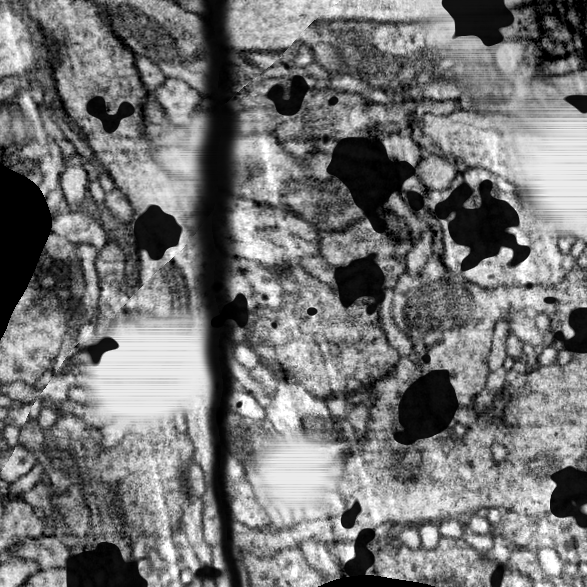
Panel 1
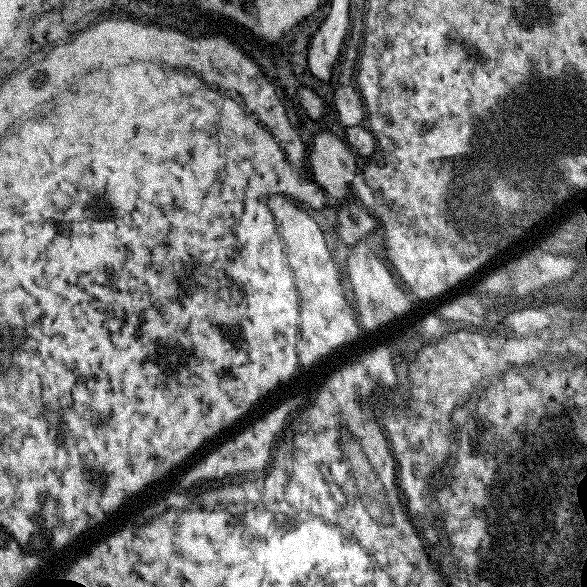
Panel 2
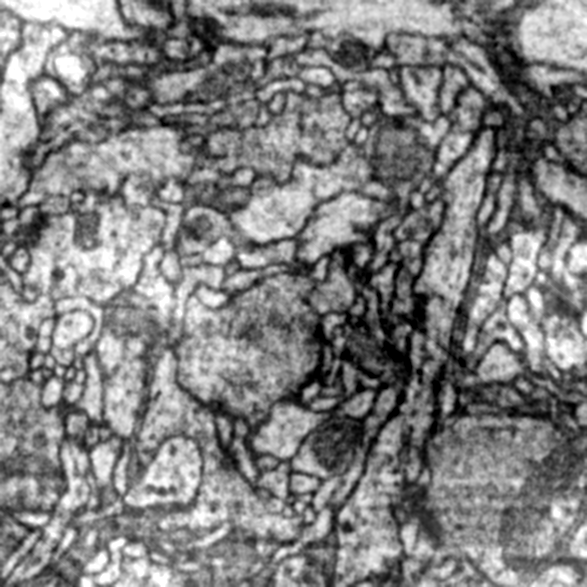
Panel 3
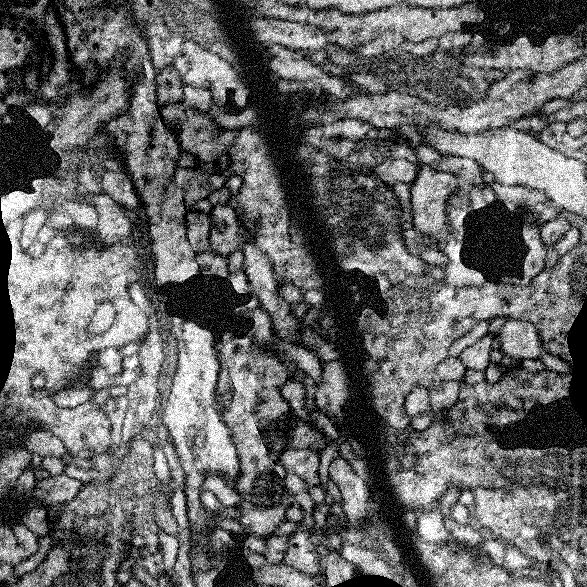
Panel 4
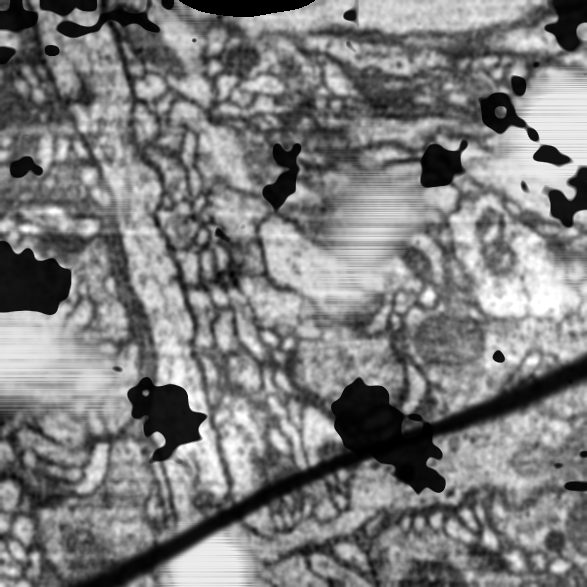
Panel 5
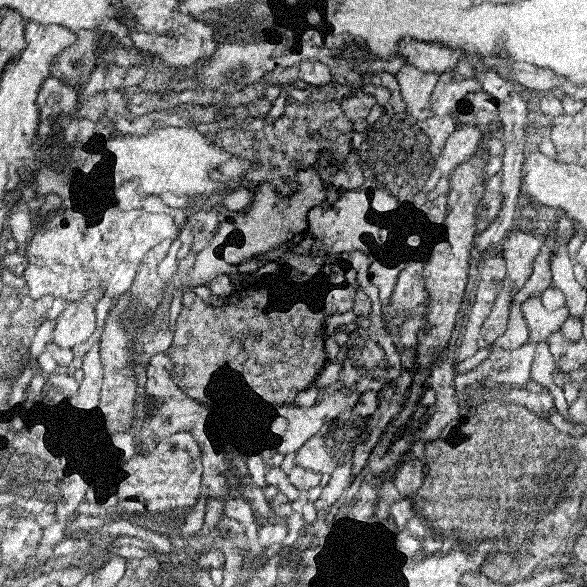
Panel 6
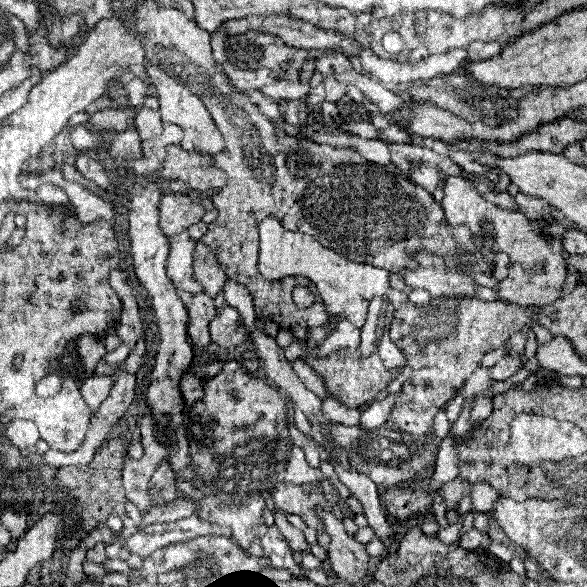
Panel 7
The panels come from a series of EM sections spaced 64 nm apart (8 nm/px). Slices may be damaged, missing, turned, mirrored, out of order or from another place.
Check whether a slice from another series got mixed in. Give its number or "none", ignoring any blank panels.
2

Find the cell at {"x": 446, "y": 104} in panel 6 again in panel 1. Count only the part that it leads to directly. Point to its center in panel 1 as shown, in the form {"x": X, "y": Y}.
{"x": 150, "y": 73}

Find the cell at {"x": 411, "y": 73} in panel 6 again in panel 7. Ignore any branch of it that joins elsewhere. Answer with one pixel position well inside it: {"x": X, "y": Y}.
{"x": 136, "y": 90}

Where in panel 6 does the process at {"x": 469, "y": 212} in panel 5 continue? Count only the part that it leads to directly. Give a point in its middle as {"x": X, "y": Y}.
{"x": 86, "y": 248}

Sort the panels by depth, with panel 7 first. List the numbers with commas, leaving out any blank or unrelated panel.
7, 4, 5, 1, 3, 6

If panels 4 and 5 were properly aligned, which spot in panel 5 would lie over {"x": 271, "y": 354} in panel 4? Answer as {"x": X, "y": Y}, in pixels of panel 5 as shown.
{"x": 264, "y": 402}

